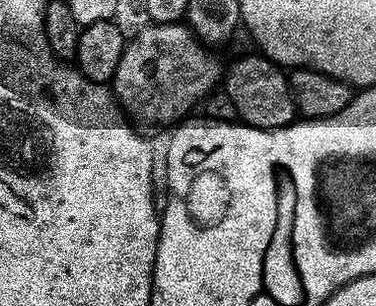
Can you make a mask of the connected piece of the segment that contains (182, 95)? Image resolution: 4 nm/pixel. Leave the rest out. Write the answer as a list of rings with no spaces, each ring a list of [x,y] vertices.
[[[148,23],[145,26],[133,37],[131,34],[130,40],[125,44],[118,71],[110,85],[115,100],[125,114],[133,113],[144,125],[171,126],[188,115],[183,113],[190,112],[195,107],[196,100],[200,101],[205,95],[211,94],[221,84],[222,65],[220,69],[219,63],[208,54],[211,52],[204,42],[187,24]]]

